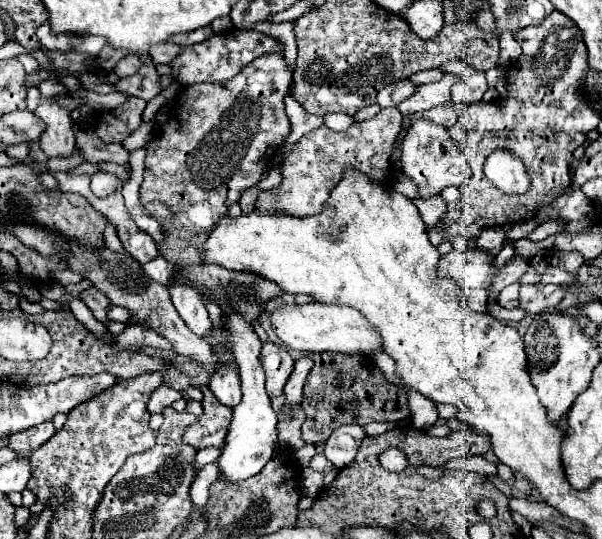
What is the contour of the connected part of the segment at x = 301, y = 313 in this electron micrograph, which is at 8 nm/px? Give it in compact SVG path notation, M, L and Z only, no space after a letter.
M304 304L304 306L282 306L280 310L274 310L272 314L272 328L278 334L278 338L294 350L304 352L346 352L346 354L366 354L372 356L382 350L382 338L378 338L378 330L366 322L366 316L362 316L358 310L350 306L338 306L338 304Z

